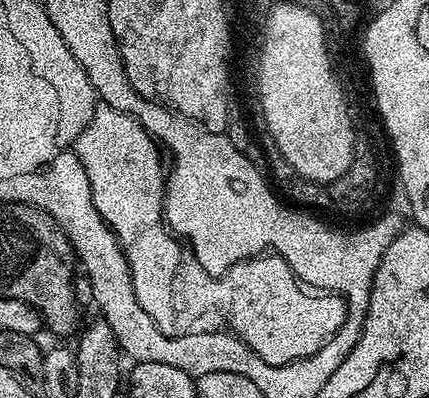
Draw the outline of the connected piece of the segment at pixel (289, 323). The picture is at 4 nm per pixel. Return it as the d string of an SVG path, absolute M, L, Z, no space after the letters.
M102 102L96 103L89 126L81 130L74 142L75 157L81 162L89 178L89 190L97 214L111 227L121 250L129 262L133 290L141 310L153 318L157 330L166 336L188 336L197 332L227 329L273 366L285 366L317 354L337 334L347 317L347 302L342 296L319 287L304 284L285 258L274 254L252 256L235 264L224 276L210 276L197 262L190 247L176 236L163 218L163 189L165 187L165 160L159 157L160 145L138 122L121 110Z

